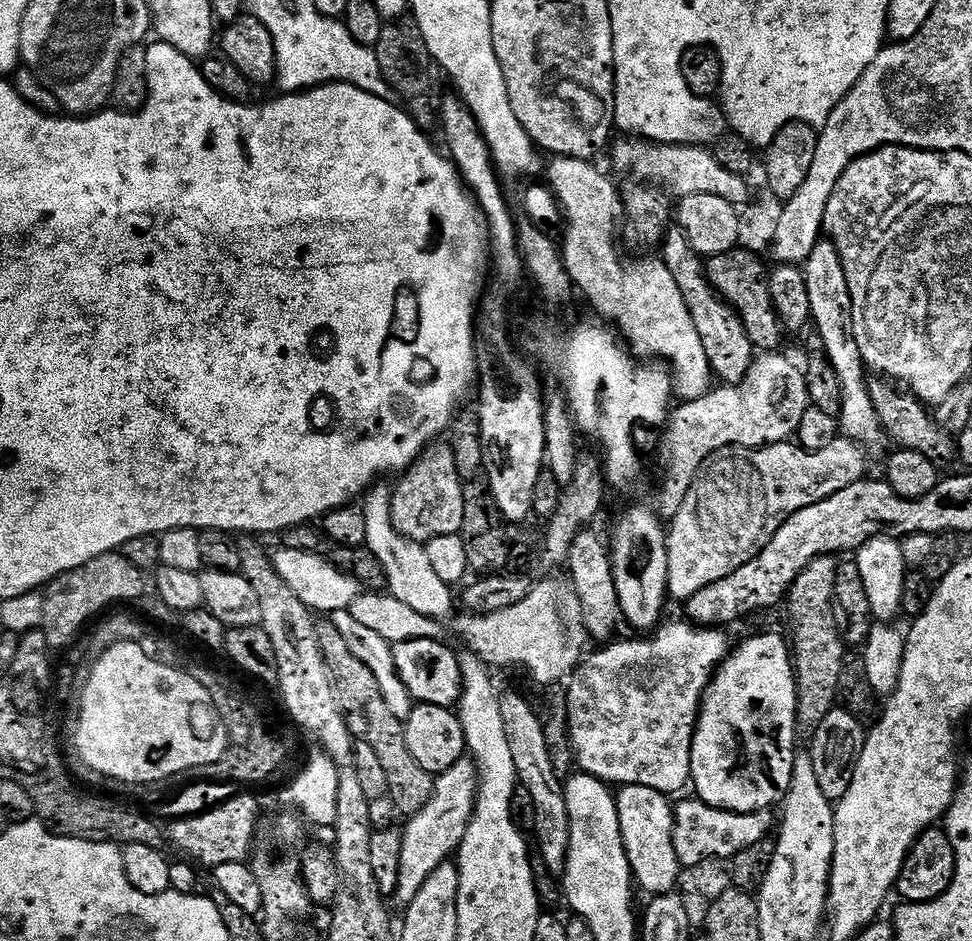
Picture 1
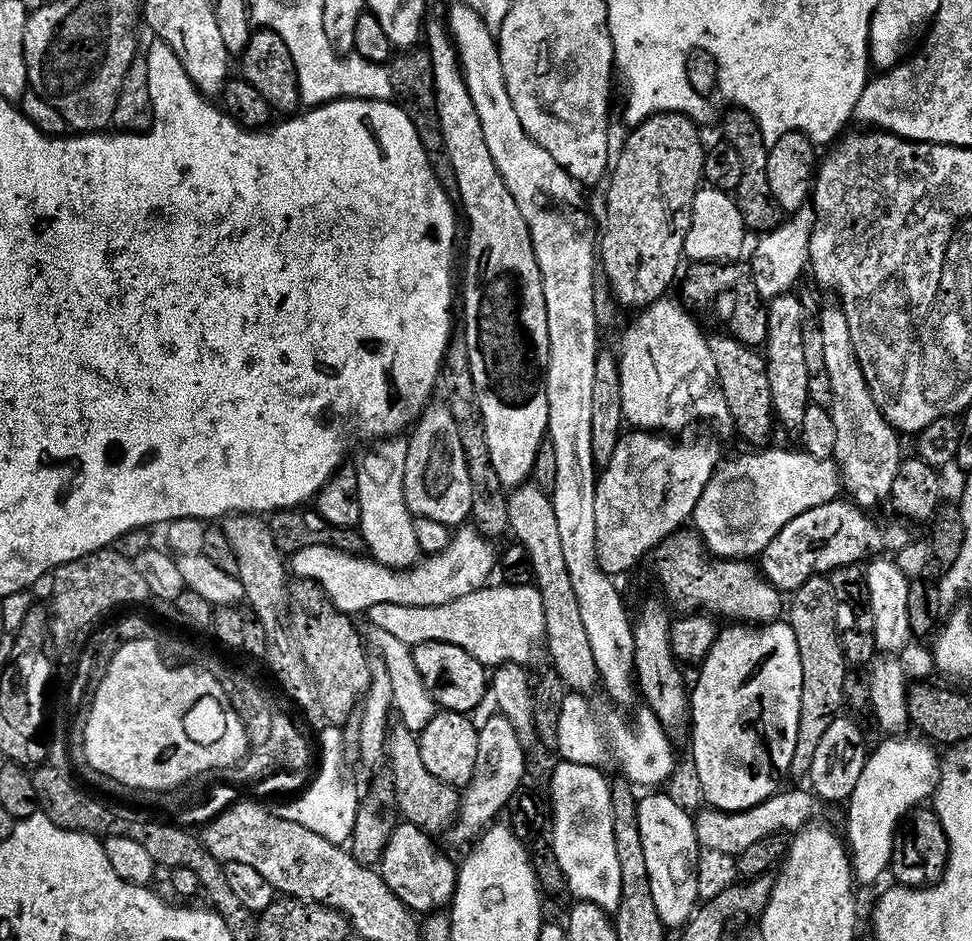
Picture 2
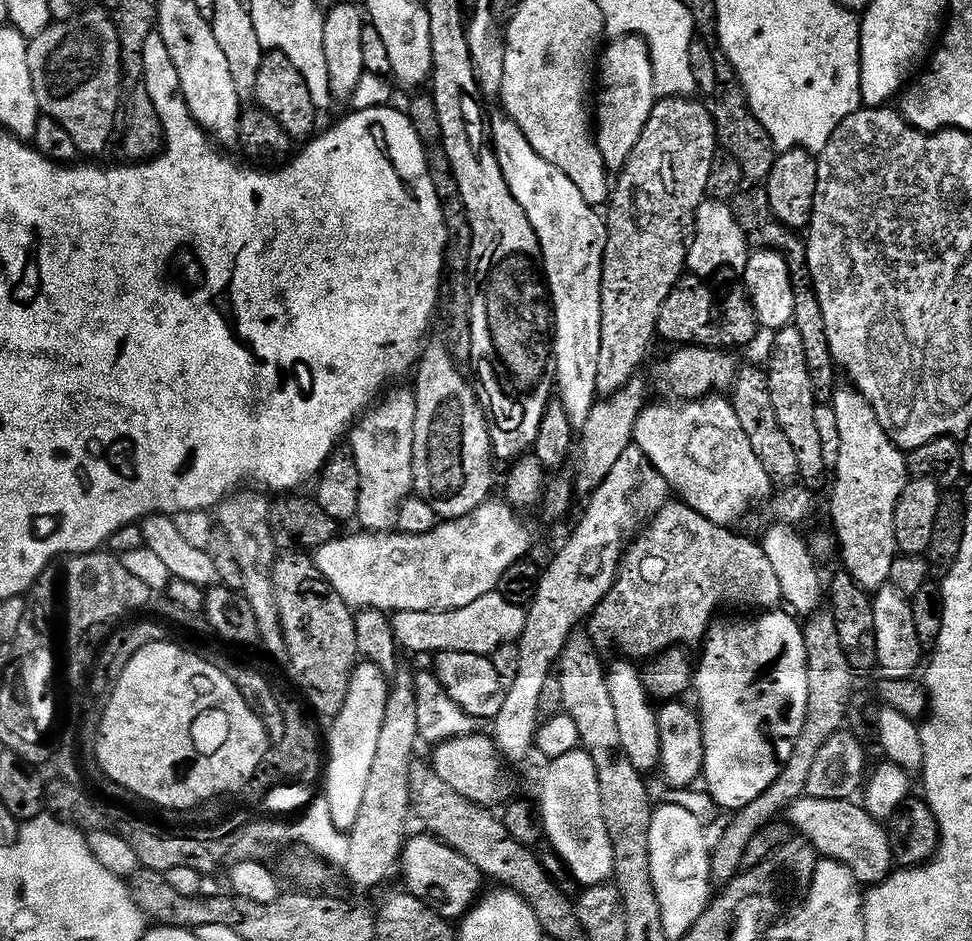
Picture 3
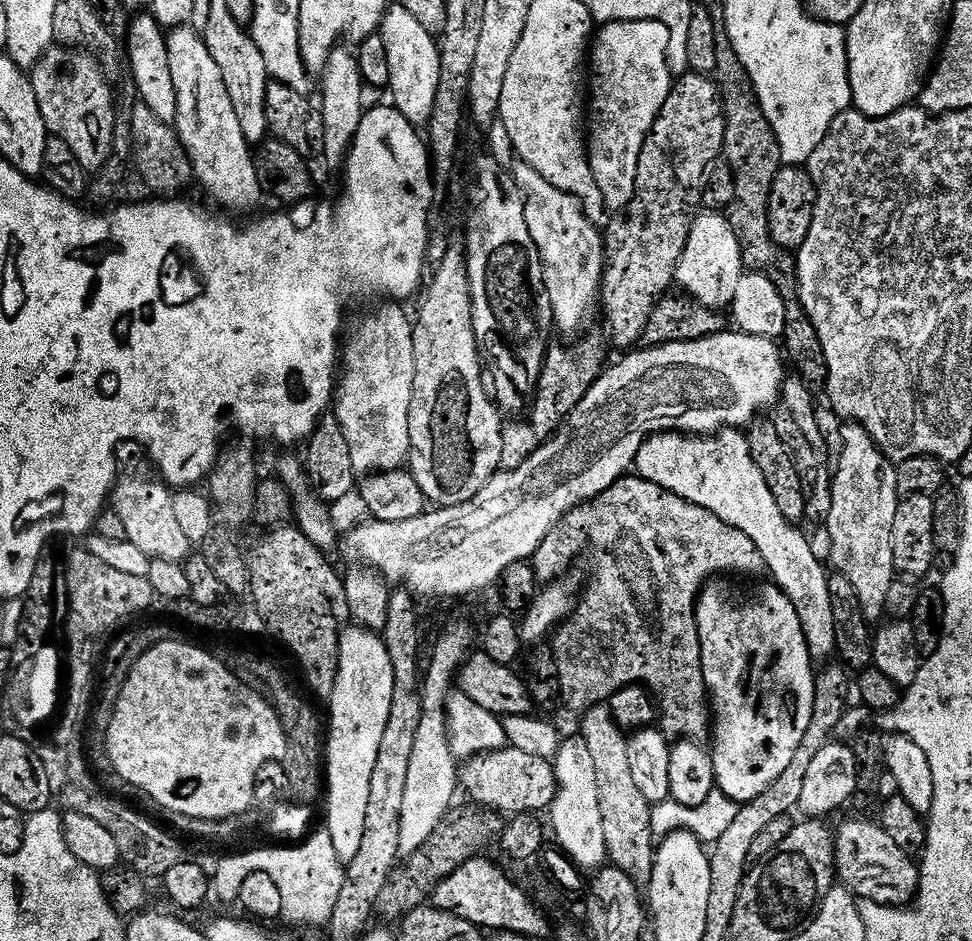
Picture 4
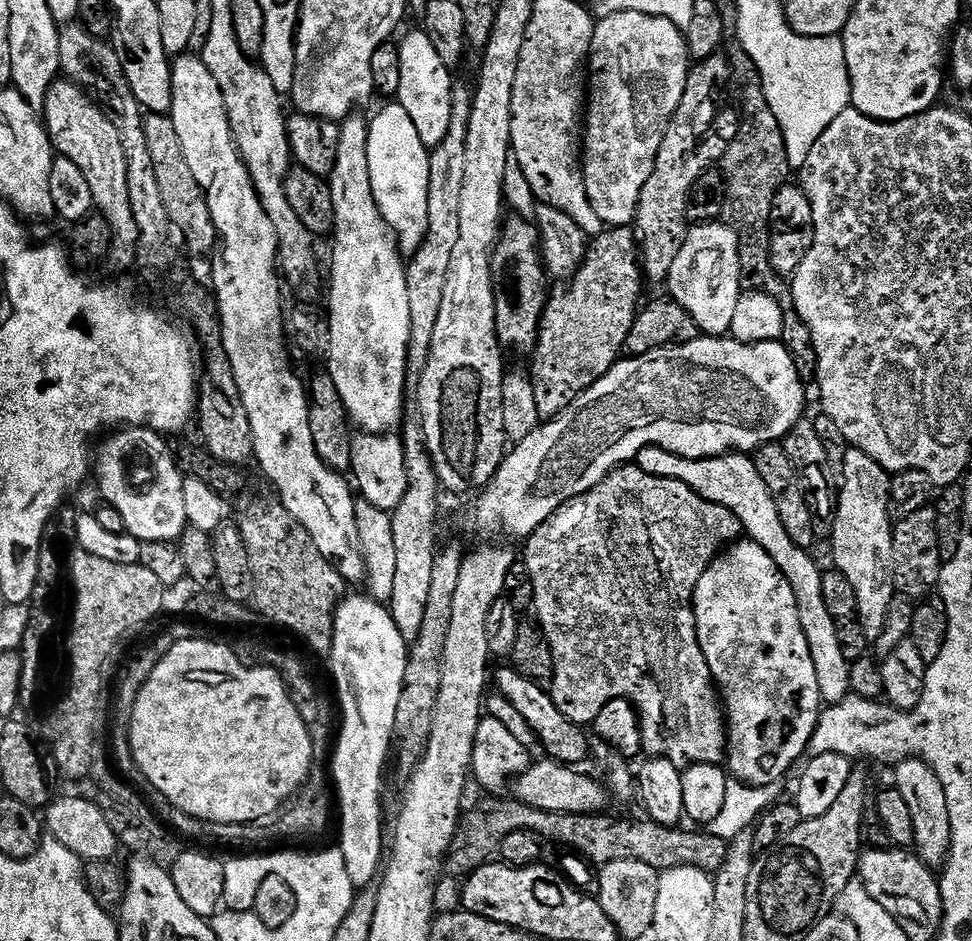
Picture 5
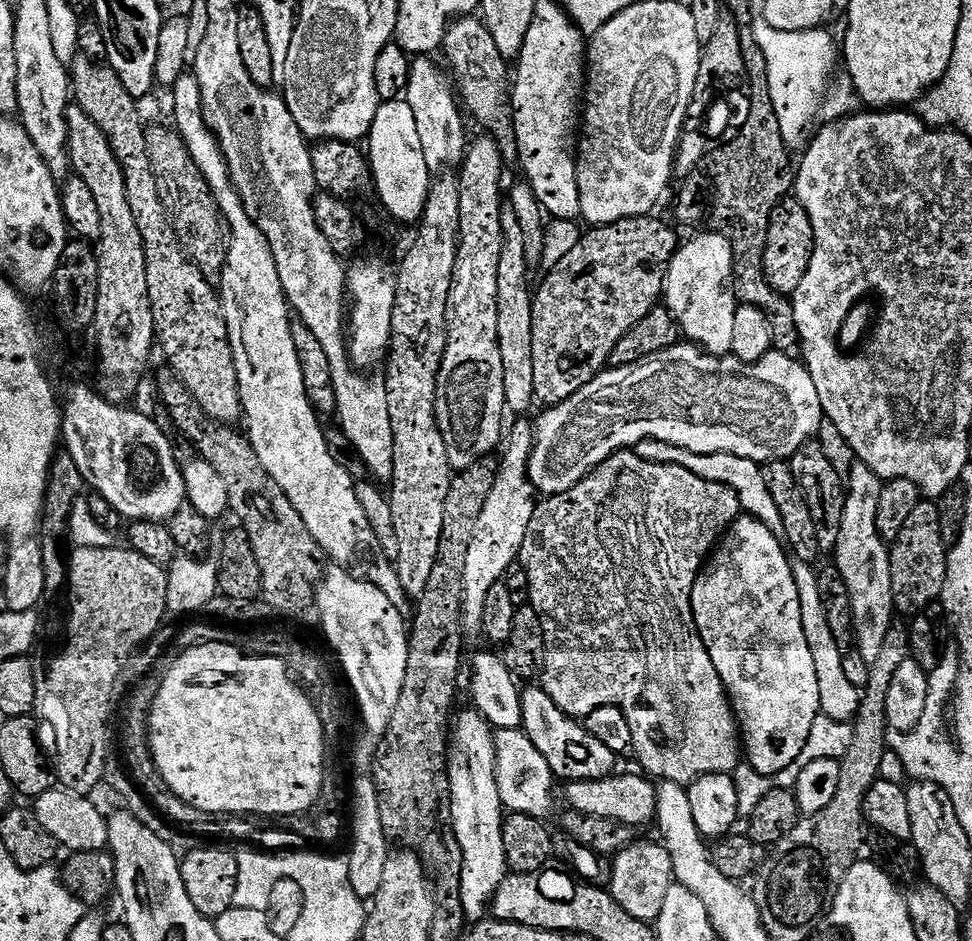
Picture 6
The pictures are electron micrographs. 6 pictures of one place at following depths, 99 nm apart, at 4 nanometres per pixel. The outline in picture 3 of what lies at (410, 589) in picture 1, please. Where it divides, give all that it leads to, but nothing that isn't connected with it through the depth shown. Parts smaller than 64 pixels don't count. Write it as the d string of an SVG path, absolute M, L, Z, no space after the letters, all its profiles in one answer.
M411 387L391 392L364 413L350 433L350 447L354 454L354 462L358 462L360 475L360 505L356 520L361 529L375 533L392 532L397 527L400 504L403 500L409 499L414 492L412 467L416 393Z

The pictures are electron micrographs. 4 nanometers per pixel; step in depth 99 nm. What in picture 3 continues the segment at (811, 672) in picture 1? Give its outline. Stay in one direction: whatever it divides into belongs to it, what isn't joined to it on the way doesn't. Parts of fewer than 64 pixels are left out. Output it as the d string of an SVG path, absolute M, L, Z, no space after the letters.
M817 610L807 617L802 624L804 641L806 642L806 666L810 694L806 702L806 722L802 726L802 734L794 742L794 750L784 763L784 769L769 788L750 806L739 809L736 816L724 828L720 841L710 848L710 870L712 879L717 885L726 886L742 871L742 857L754 839L767 824L777 823L787 813L788 807L798 802L805 795L810 782L810 770L814 770L814 762L818 758L822 746L834 738L836 732L845 727L844 719L848 716L848 708L852 704L854 673L850 662L846 662L846 650L842 650L842 638L838 638L838 626L834 622L831 611Z

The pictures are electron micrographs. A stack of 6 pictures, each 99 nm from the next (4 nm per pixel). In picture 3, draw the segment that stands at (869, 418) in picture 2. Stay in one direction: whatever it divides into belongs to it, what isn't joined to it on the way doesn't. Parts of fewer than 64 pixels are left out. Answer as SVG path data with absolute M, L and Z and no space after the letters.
M851 386L837 387L830 397L830 405L837 415L839 451L838 464L834 469L836 481L832 484L832 524L836 527L834 539L838 545L838 557L843 571L848 572L869 594L875 594L889 583L891 567L898 557L894 538L894 510L898 498L908 485L910 473L905 453L882 430L882 422L874 414L870 402Z

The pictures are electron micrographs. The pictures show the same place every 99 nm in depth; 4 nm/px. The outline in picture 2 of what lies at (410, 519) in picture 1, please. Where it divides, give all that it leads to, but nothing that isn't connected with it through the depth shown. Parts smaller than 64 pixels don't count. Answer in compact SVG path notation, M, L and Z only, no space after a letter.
M436 402L429 406L411 429L404 497L413 517L438 522L446 528L455 529L471 517L472 487L470 470L466 466L466 450L462 450L458 422L454 422L454 414L450 414L443 403Z

